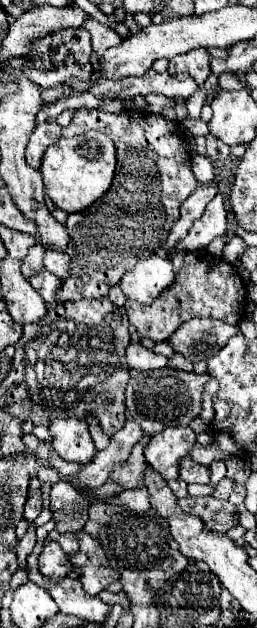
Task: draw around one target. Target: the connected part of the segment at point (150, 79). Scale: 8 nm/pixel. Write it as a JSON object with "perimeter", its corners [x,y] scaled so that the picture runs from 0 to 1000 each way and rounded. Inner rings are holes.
{"perimeter":[[[576,111],[560,121],[514,124],[514,127],[459,127],[459,131],[405,131],[405,134],[374,134],[374,140],[350,140],[358,150],[412,150],[412,153],[475,153],[475,156],[506,156],[529,150],[576,150],[576,146],[607,146],[607,150],[638,150],[646,156],[708,156],[716,162],[732,162],[739,153],[755,153],[770,146],[770,134],[763,127],[747,127],[747,121],[716,121],[716,118],[615,118],[599,111]]]}

